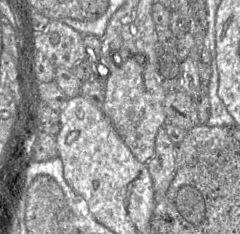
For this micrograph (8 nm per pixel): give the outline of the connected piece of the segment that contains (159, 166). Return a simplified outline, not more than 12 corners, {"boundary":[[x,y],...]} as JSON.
{"boundary":[[164,127],[146,164],[155,204],[174,178],[176,147]]}

